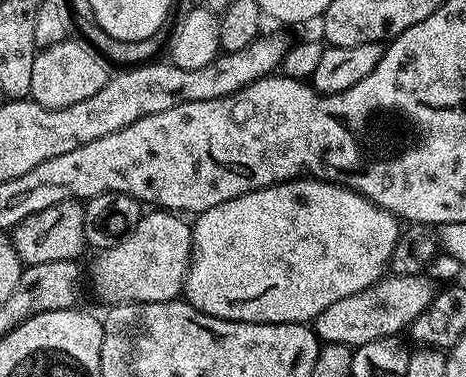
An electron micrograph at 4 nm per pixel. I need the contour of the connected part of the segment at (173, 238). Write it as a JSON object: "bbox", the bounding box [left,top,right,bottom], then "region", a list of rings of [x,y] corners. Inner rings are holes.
{"bbox":[97,210,193,306],"region":[[[149,210],[142,215],[141,220],[137,223],[137,228],[129,236],[124,236],[121,241],[115,246],[104,249],[103,256],[105,256],[105,268],[101,268],[97,272],[97,288],[101,292],[105,292],[105,296],[110,301],[110,305],[116,306],[118,304],[128,304],[130,302],[135,304],[154,304],[155,302],[167,302],[168,300],[176,300],[182,295],[183,287],[185,285],[185,274],[189,269],[189,255],[193,253],[193,229],[188,223],[184,224],[180,215],[174,214],[169,210]]]}

